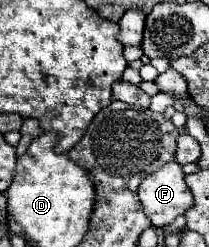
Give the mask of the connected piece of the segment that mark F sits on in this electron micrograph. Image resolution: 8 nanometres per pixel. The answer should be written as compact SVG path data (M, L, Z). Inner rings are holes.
M171 161L165 163L159 171L147 175L139 185L139 201L153 227L165 227L173 223L175 217L183 215L193 205L193 195L185 185L185 175L181 171L181 165L177 161Z

